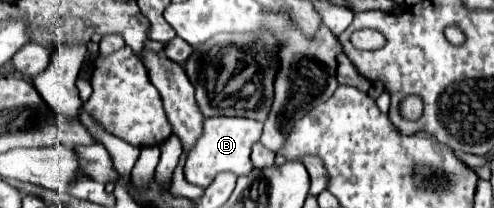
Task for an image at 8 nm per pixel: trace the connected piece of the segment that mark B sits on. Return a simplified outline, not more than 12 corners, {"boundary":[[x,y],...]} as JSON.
{"boundary":[[206,118],[186,158],[186,180],[208,186],[220,172],[252,170],[262,122]]}

